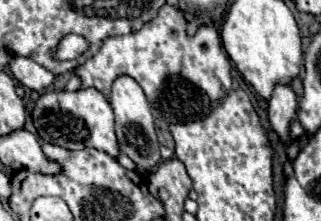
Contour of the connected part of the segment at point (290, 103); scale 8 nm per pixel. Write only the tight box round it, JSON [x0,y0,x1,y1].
[268,84,298,142]

